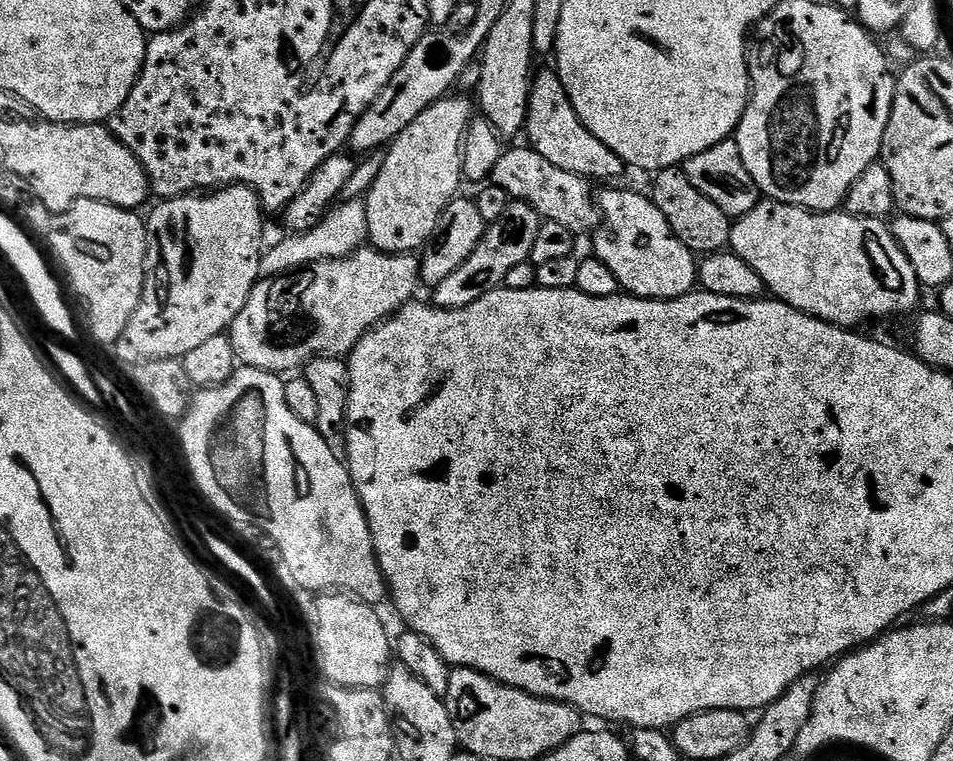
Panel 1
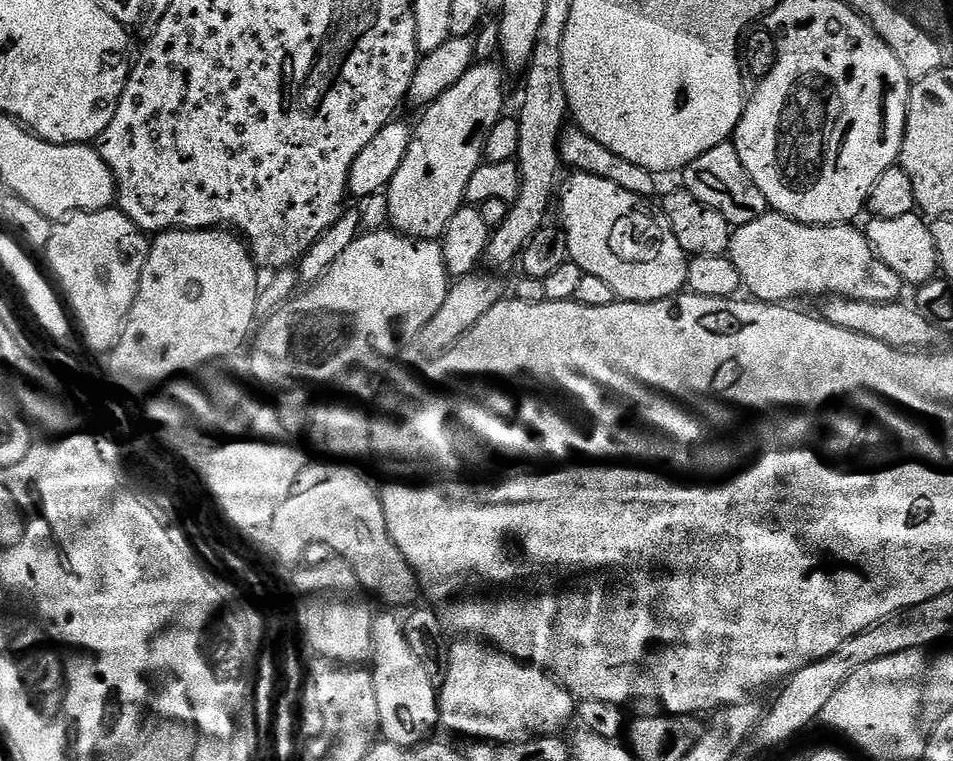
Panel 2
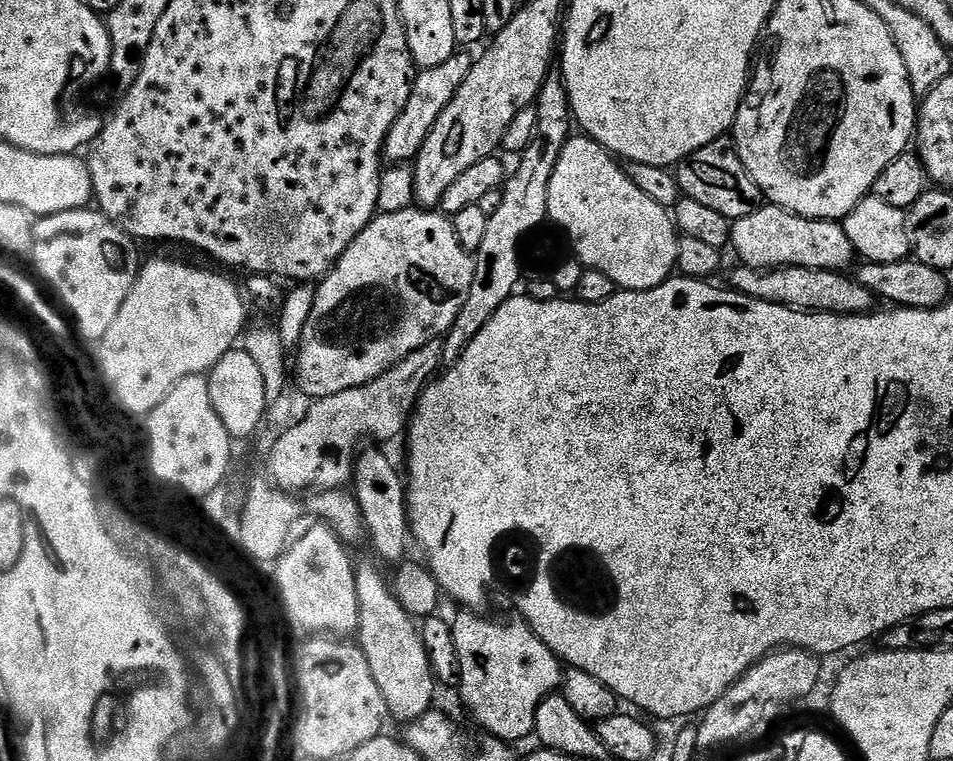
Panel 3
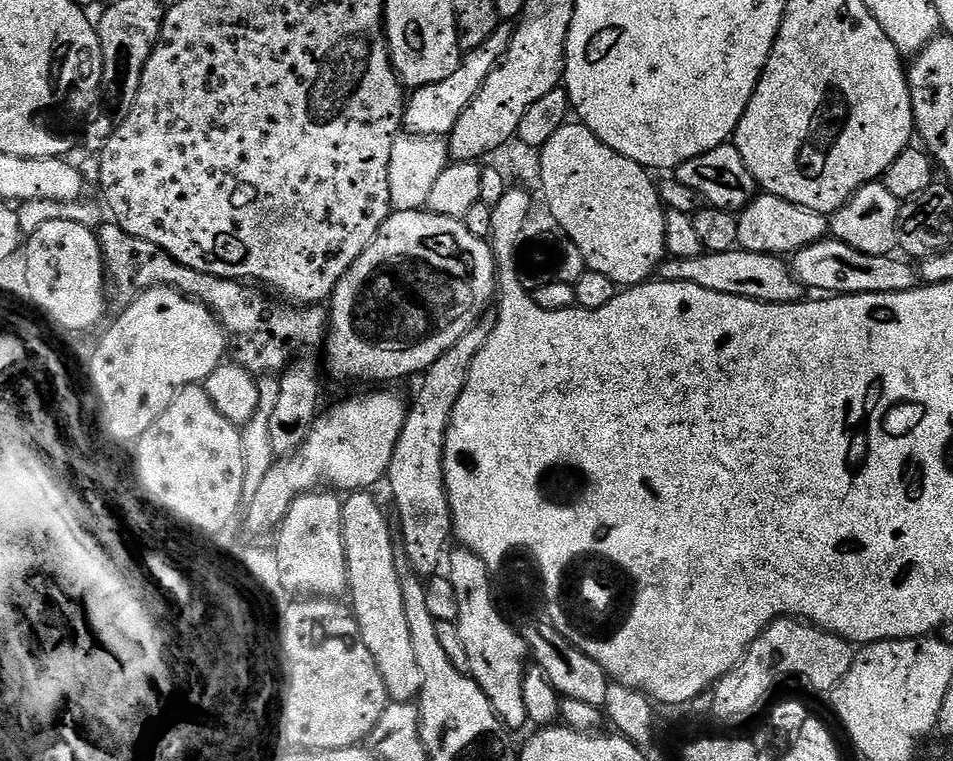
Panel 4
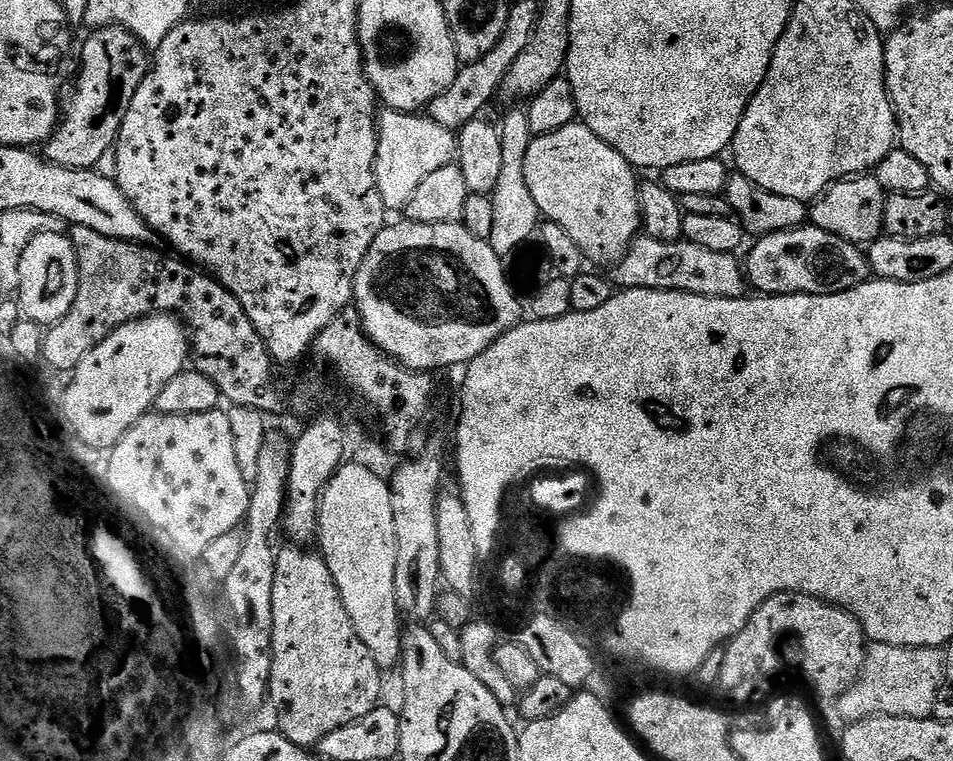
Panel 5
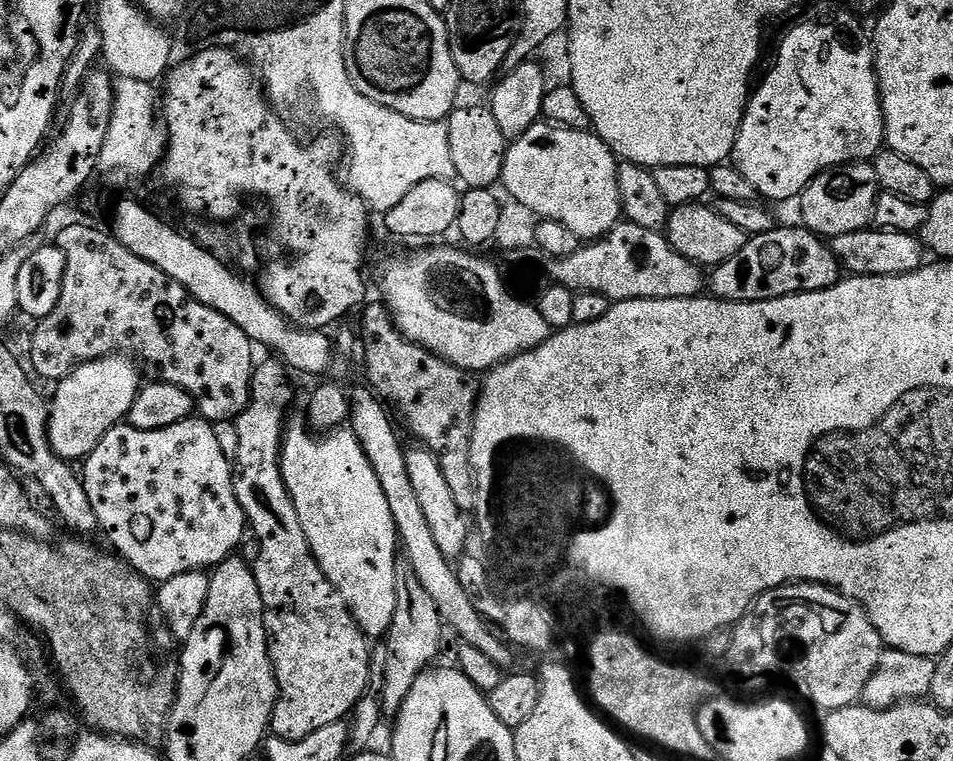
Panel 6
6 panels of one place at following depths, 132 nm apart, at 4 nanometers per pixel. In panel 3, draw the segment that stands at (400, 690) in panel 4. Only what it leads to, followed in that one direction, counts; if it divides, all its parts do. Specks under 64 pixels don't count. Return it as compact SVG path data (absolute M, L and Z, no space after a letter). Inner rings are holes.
M374 565L356 568L356 589L360 603L358 643L366 654L366 662L370 662L370 674L374 674L374 682L378 682L378 690L382 690L382 698L386 698L388 715L393 721L416 720L433 707L435 700L432 699L438 689L417 621L400 605L389 581L384 580Z

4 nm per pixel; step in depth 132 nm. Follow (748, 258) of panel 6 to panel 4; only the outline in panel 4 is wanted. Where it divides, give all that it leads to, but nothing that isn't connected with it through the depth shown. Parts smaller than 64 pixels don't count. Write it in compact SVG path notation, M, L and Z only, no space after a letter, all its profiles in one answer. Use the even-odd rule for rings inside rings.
M825 238L799 248L791 257L790 267L801 285L805 289L813 288L816 291L813 293L816 294L857 296L863 292L908 292L911 288L917 287L917 269L907 259L895 260L896 258L892 254L862 254L862 250L854 250L854 246L846 246L835 238Z

